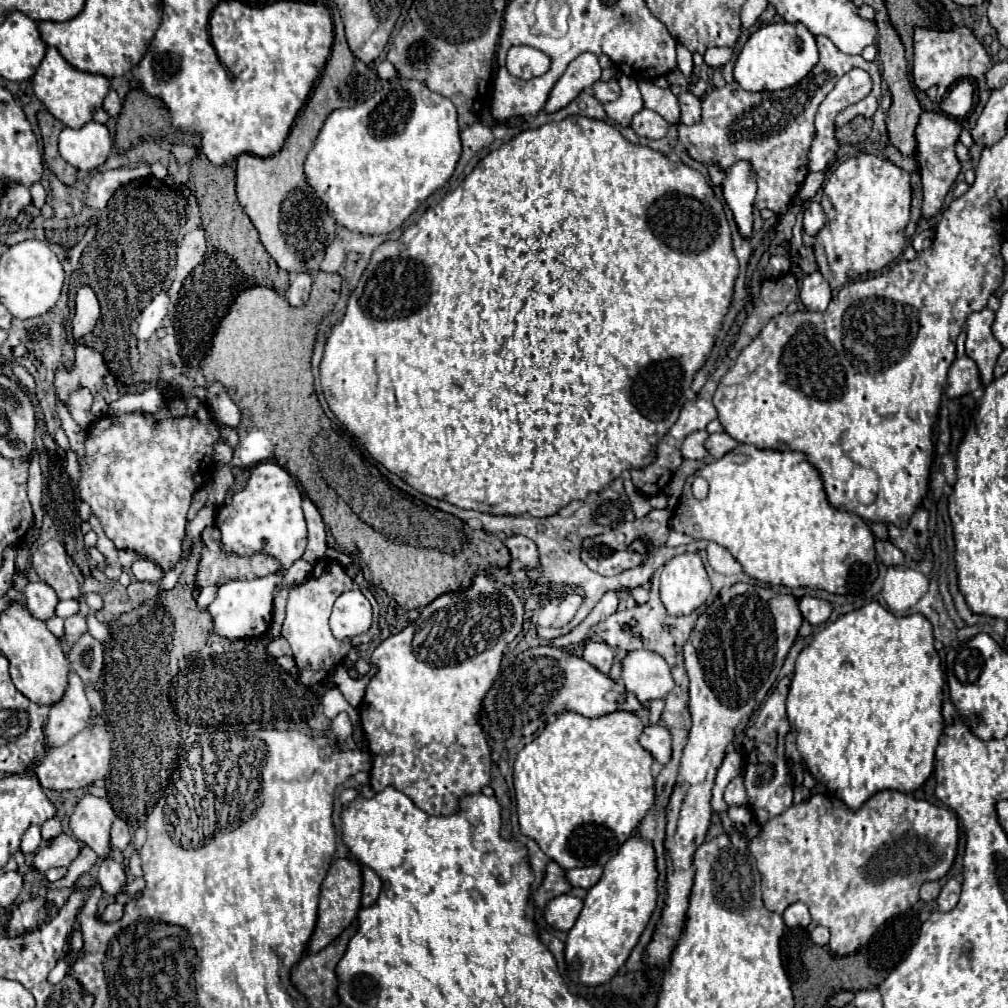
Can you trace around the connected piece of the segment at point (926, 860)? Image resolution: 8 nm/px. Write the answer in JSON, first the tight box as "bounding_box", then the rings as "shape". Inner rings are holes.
{"bounding_box":[749,790,959,956],"shape":[[[897,790],[873,794],[859,810],[849,810],[835,796],[811,796],[765,822],[759,836],[749,842],[749,850],[757,858],[765,906],[783,914],[789,904],[803,902],[811,912],[813,924],[831,930],[829,948],[839,956],[865,946],[885,920],[911,908],[919,900],[919,888],[925,882],[945,878],[955,864],[957,846],[959,826],[953,812]]]}

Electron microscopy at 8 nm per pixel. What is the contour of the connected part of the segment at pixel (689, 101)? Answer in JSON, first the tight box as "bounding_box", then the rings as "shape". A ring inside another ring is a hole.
{"bounding_box":[679,92,701,124],"shape":[[[691,92],[679,94],[679,106],[681,106],[683,124],[695,124],[701,118],[701,100],[697,96],[693,96]]]}

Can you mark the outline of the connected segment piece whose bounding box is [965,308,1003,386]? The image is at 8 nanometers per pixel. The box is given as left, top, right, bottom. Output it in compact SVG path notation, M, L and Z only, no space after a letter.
M991 308L975 312L967 318L965 352L969 358L977 362L983 386L987 386L993 380L993 368L995 368L997 356L1003 350L1003 346L997 342L997 338L993 338L993 332L991 332L993 318L995 318L995 312Z

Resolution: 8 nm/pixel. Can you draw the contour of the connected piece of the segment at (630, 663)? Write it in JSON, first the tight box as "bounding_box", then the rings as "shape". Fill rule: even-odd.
{"bounding_box":[621,650,675,704],"shape":[[[649,650],[629,652],[621,660],[621,682],[625,690],[645,704],[655,698],[665,698],[675,686],[667,662]]]}

